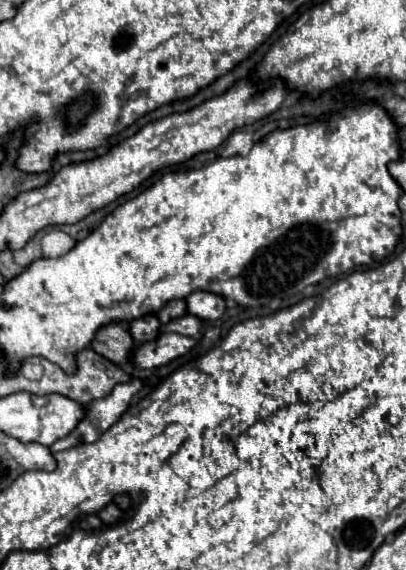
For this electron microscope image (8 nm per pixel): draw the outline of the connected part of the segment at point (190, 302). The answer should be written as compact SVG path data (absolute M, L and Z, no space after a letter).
M195 291L187 299L187 313L195 313L195 317L203 321L215 321L225 311L225 299L207 291Z

